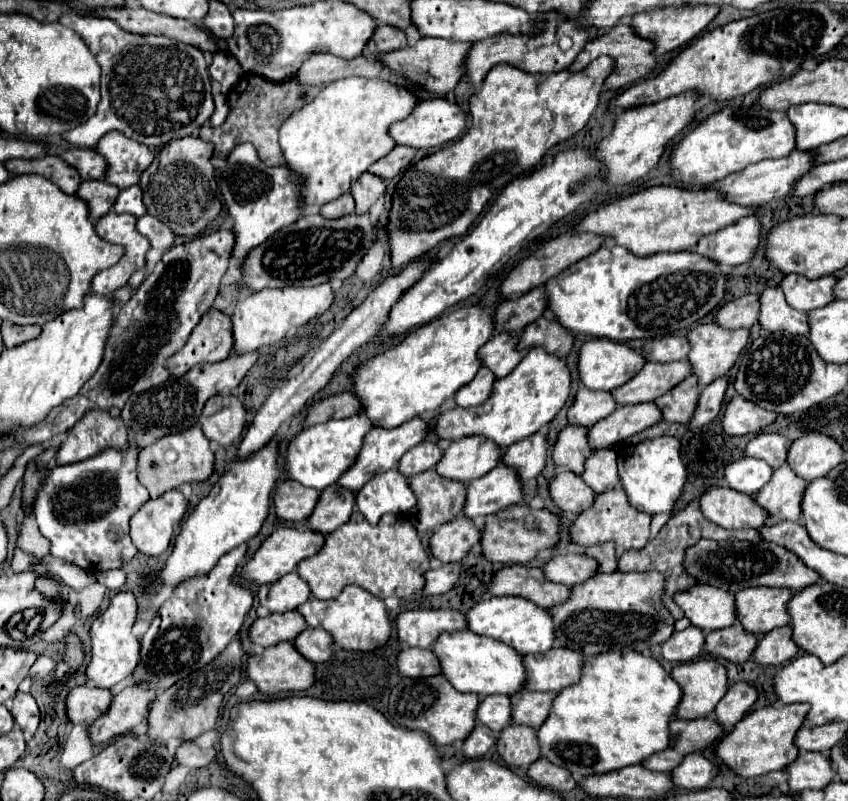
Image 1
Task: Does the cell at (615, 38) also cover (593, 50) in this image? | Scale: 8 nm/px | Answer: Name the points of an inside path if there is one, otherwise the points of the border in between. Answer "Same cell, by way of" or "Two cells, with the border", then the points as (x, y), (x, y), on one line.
Same cell, by way of (603, 40)

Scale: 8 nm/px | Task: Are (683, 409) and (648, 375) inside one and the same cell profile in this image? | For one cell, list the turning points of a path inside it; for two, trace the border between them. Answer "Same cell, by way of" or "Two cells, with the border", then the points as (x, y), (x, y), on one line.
Two cells, with the border (654, 402), (659, 396), (662, 396), (663, 394), (669, 392), (671, 388), (677, 386), (679, 382), (682, 382), (687, 376), (690, 376), (692, 373)

